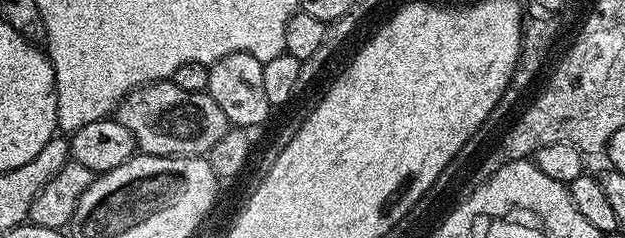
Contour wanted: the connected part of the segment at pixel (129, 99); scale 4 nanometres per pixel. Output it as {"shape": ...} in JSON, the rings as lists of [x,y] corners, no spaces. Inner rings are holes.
{"shape":[[[173,80],[150,82],[147,86],[137,86],[131,90],[118,104],[116,121],[124,124],[128,132],[132,132],[135,147],[143,154],[155,154],[161,158],[192,158],[209,155],[212,144],[220,140],[228,129],[224,112],[220,112],[220,104],[212,100],[205,92],[184,92],[184,88],[176,88]]]}

